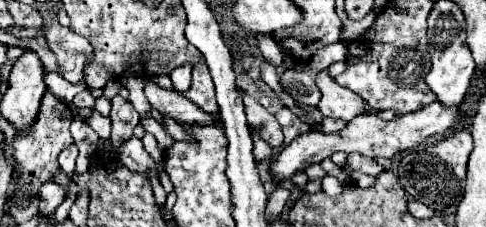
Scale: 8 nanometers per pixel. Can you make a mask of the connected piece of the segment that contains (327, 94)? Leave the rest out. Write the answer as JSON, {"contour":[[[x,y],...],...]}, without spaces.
{"contour":[[[322,71],[316,79],[322,99],[318,109],[322,111],[324,117],[332,119],[342,119],[350,123],[354,117],[368,113],[368,105],[364,103],[362,97],[358,97],[354,91],[348,91],[346,87],[340,87],[334,83],[334,79],[328,75],[328,71]]]}

